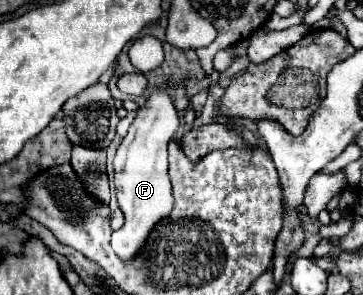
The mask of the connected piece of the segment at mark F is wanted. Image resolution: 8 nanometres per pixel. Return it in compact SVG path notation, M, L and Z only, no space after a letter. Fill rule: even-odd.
M155 87L145 105L137 111L129 133L123 137L115 153L115 191L119 209L125 215L125 225L119 231L113 231L111 247L121 261L131 261L137 257L137 253L145 247L153 227L173 211L173 191L167 173L167 147L179 125L179 111L173 103L169 87Z

